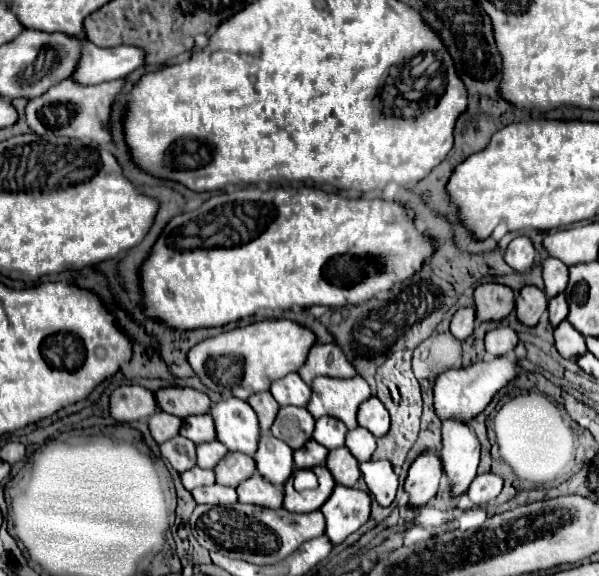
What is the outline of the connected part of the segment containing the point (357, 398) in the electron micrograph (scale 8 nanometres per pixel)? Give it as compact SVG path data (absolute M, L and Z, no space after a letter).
M362 376L354 378L314 378L312 398L308 402L308 412L318 420L322 416L332 416L342 420L350 430L356 428L358 406L370 398L370 386Z

